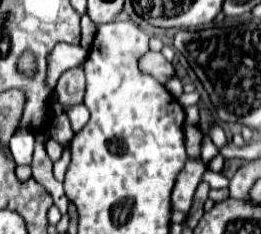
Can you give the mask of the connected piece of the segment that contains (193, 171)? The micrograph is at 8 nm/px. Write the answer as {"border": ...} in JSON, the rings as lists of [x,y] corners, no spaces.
{"border":[[[189,158],[185,168],[181,170],[177,182],[175,182],[175,188],[173,188],[173,194],[171,194],[171,206],[173,210],[179,210],[179,212],[189,212],[191,208],[191,198],[195,194],[195,188],[197,184],[201,182],[201,176],[205,172],[205,164],[201,158]]]}

